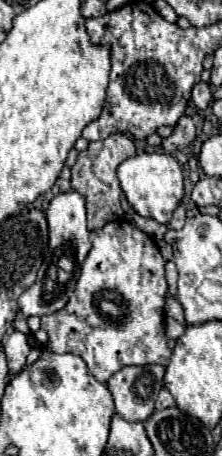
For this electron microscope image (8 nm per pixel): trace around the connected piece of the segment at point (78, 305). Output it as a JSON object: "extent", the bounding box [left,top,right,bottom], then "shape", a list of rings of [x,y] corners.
{"extent":[41,221,171,383],"shape":[[[111,221],[101,229],[91,231],[91,251],[87,259],[81,265],[81,275],[77,279],[75,291],[71,301],[67,301],[65,311],[67,313],[51,313],[41,317],[41,329],[49,335],[49,347],[55,353],[73,353],[79,355],[91,375],[95,375],[101,383],[107,383],[107,379],[117,373],[125,365],[153,365],[161,363],[167,365],[171,357],[171,349],[167,347],[165,331],[163,331],[163,319],[165,319],[165,293],[167,293],[167,281],[165,281],[165,261],[153,243],[153,239],[131,225],[129,221]]]}

